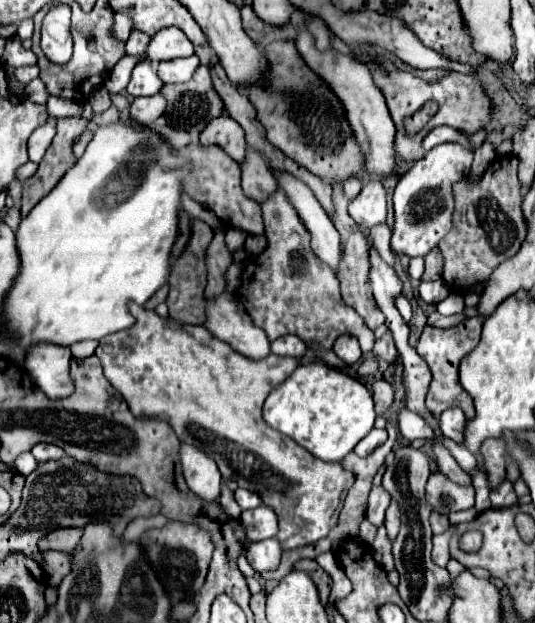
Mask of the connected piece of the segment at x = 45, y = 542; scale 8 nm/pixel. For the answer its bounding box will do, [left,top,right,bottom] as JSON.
[38,530,82,552]

